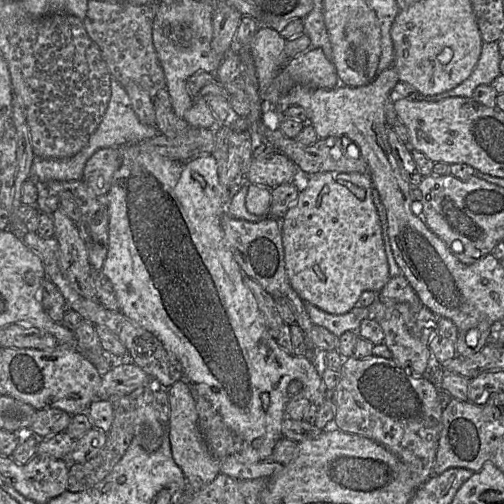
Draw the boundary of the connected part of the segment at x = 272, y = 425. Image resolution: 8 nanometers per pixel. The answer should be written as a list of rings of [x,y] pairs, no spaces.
[[[130,143],[120,147],[123,162],[115,172],[111,187],[106,194],[109,210],[109,246],[103,273],[111,281],[116,293],[121,311],[131,321],[152,332],[181,363],[184,381],[205,397],[218,411],[225,425],[242,440],[242,448],[238,452],[243,457],[241,462],[257,462],[270,456],[277,442],[283,438],[281,427],[285,418],[285,407],[289,400],[287,386],[292,380],[302,383],[303,395],[311,404],[319,406],[330,394],[321,378],[317,367],[305,356],[287,354],[277,344],[268,330],[265,321],[257,307],[255,298],[245,284],[245,274],[225,239],[221,226],[221,217],[227,211],[225,193],[220,184],[217,163],[213,155],[198,157],[187,162],[176,161],[157,153],[142,152],[137,143]]]

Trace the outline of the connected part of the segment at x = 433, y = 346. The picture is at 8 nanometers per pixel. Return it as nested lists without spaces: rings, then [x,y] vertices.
[[[439,318],[434,335],[429,343],[433,363],[441,364],[457,356],[456,341],[458,335],[459,331],[450,319]]]

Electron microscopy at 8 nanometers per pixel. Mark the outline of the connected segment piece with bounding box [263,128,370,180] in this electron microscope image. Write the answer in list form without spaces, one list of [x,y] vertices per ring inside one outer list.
[[[278,128],[263,131],[263,142],[268,142],[286,155],[303,176],[322,172],[343,172],[364,174],[369,180],[367,164],[361,154],[357,160],[347,158],[349,142],[337,137],[318,139],[310,146],[304,146],[295,139],[286,137]]]

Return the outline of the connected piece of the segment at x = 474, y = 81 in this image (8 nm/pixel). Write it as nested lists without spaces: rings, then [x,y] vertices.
[[[483,43],[479,60],[470,76],[460,85],[447,92],[425,96],[424,101],[440,101],[448,97],[471,98],[476,87],[482,84],[490,85],[500,73],[501,60],[498,43]]]

